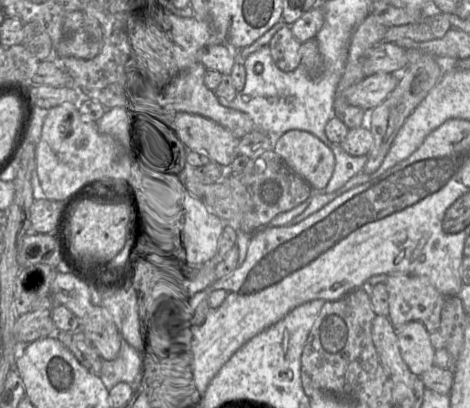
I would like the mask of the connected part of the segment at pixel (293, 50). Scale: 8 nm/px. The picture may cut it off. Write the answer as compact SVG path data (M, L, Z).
M289 25L274 34L269 46L272 58L280 70L290 72L300 65L301 42L295 38Z

